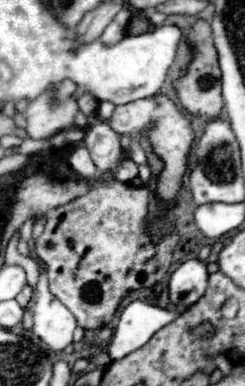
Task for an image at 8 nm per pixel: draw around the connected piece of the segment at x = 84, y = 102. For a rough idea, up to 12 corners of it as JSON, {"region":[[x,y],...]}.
{"region":[[81,95],[79,111],[85,117],[97,113],[97,103],[91,95]]}

